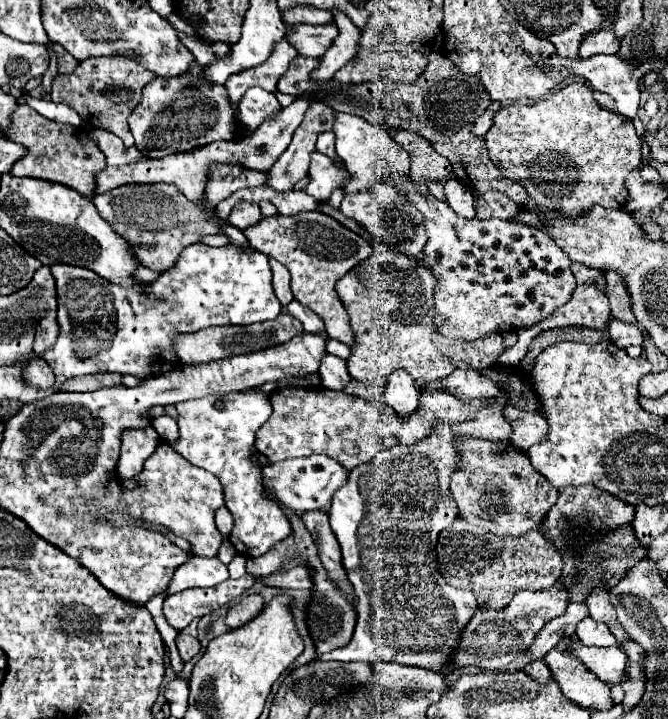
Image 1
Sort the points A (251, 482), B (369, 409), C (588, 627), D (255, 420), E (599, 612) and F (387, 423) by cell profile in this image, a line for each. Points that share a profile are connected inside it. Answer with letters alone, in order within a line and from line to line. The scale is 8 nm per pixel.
A D
B F
C
E

